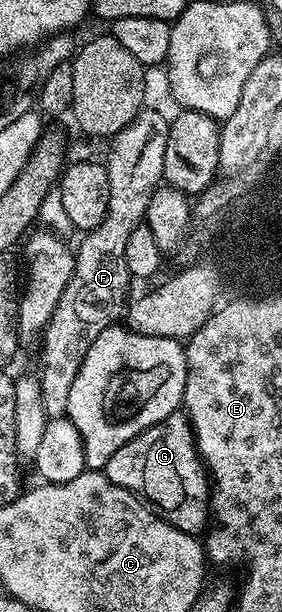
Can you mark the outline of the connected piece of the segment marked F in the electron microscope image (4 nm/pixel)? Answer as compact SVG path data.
M145 107L142 111L139 111L137 117L133 122L130 123L130 125L122 130L121 133L112 138L110 144L110 146L112 145L112 147L109 153L109 159L106 159L105 161L105 166L107 168L107 172L109 173L109 207L106 209L106 219L104 221L101 221L101 225L99 225L97 229L86 232L80 238L82 239L82 241L79 247L76 246L75 249L76 256L74 273L70 281L67 282L65 289L62 291L61 299L58 301L57 309L54 310L53 317L50 319L49 323L47 324L47 328L41 337L41 344L39 347L39 350L41 349L41 357L39 359L39 372L37 372L37 378L39 384L41 385L42 409L44 409L47 417L50 419L59 419L66 416L69 405L69 392L73 387L73 382L75 382L76 380L77 373L80 372L81 362L84 361L85 353L89 351L89 349L92 347L93 341L95 341L97 337L100 336L105 328L114 326L126 312L128 302L127 291L129 289L129 285L131 285L131 278L128 273L128 266L127 264L125 264L125 246L126 242L129 241L129 235L131 234L133 229L140 226L144 222L149 201L152 199L152 195L155 192L156 188L160 186L160 183L162 182L164 171L165 145L167 144L169 127L170 124L167 117L164 118L159 112L150 109L150 107Z

